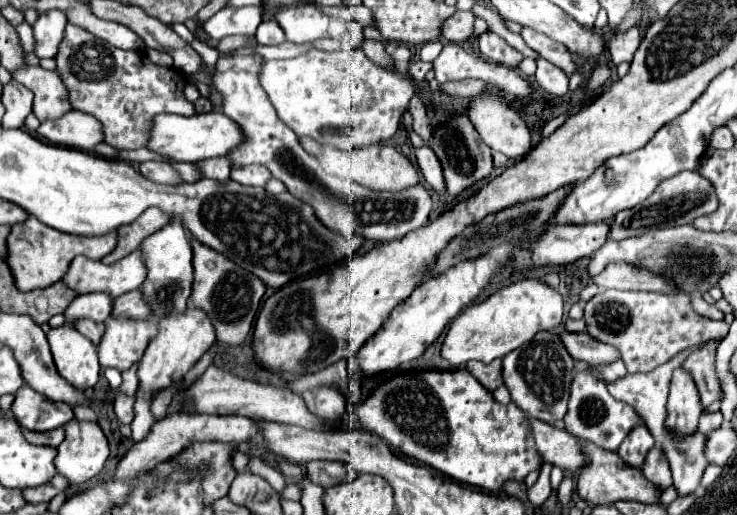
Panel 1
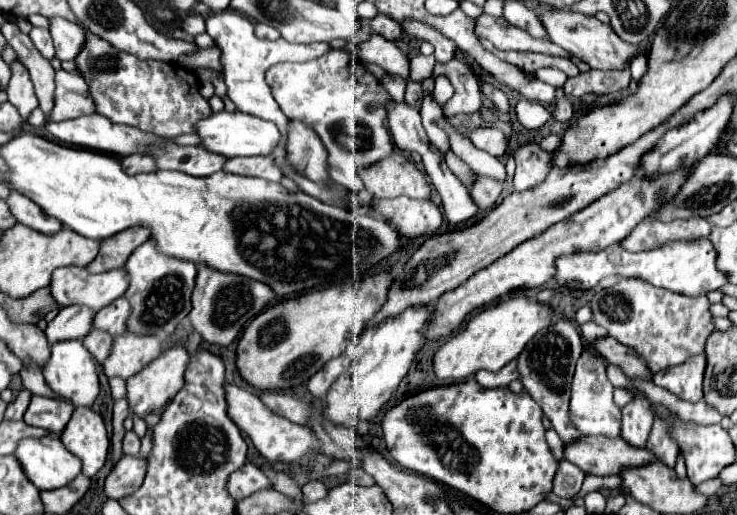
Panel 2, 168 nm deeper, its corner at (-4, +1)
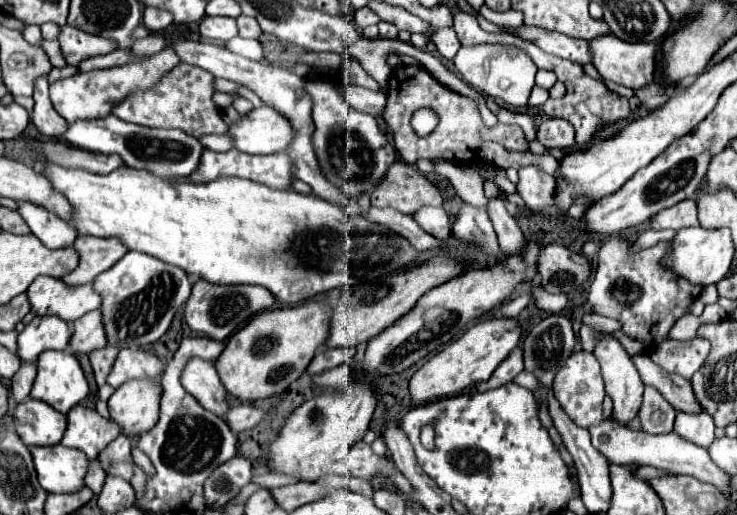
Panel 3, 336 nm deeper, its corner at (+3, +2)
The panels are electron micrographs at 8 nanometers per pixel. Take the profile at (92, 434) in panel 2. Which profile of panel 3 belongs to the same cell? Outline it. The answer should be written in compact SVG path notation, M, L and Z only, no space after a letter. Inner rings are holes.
M75 405L67 413L67 431L61 439L61 445L81 449L87 459L93 461L117 435L121 435L121 427L117 427L117 423L103 419L93 409Z

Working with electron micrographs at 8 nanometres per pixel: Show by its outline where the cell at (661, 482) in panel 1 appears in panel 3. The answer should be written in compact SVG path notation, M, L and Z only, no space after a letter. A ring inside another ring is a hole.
M645 387L643 393L643 405L639 411L639 425L647 433L671 433L673 421L675 421L675 409L665 401L665 397L653 389Z

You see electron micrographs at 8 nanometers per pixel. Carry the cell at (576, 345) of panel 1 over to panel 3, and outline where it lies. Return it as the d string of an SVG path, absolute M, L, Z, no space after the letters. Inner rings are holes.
M647 353L635 355L631 359L633 359L633 365L637 367L637 371L641 375L641 381L645 385L655 387L677 411L689 411L689 413L701 411L701 407L693 395L691 383L687 379L683 379L681 375L669 375L669 373L661 371L661 367L657 367L649 359Z

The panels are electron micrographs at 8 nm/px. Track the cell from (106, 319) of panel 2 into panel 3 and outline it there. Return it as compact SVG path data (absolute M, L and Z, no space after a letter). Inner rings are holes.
M89 311L81 319L73 321L73 335L71 335L71 349L73 353L89 353L93 349L105 347L105 327L101 323L101 311Z

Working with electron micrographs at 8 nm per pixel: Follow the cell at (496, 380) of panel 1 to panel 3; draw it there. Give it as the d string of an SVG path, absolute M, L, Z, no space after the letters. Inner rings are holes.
M517 347L491 375L491 379L487 379L485 383L477 383L477 391L489 391L489 389L497 389L509 381L513 381L519 373L523 371L523 355L521 349Z

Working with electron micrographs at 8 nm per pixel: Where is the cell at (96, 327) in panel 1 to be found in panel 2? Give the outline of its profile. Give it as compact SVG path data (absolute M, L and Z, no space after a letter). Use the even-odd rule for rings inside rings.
M92 330L82 340L82 344L86 346L86 350L96 358L98 364L102 364L108 358L108 354L112 350L112 342L114 342L112 336L108 336L108 332L100 332L100 330Z

